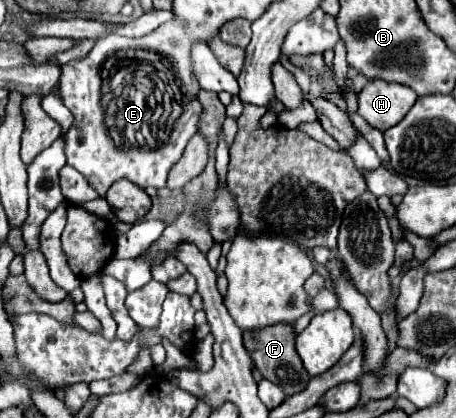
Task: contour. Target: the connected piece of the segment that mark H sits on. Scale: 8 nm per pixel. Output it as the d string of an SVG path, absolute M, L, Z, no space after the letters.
M383 79L367 81L359 91L359 115L375 129L385 131L397 125L417 101L413 89L407 85L387 83Z

